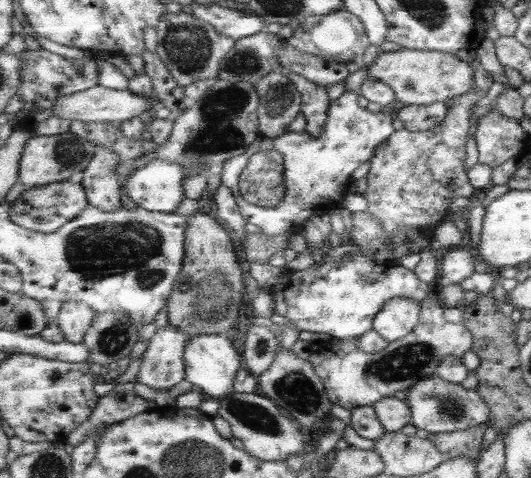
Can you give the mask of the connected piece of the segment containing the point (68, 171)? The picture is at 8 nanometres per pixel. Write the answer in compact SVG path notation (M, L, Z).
M61 132L59 135L35 135L29 139L25 150L23 150L20 179L24 185L36 188L37 186L45 186L55 182L71 181L73 183L82 183L81 169L83 169L83 177L95 156L95 145L89 137L75 135L69 132Z

